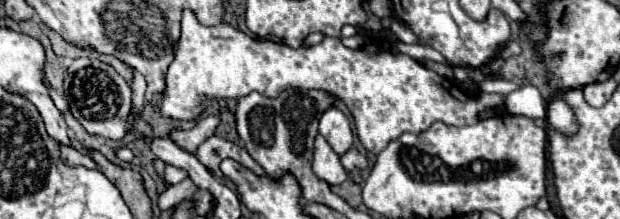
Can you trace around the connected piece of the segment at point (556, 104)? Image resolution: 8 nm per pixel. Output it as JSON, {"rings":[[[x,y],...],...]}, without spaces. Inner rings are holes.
{"rings":[[[553,99],[547,107],[547,123],[553,129],[559,129],[565,135],[573,135],[577,131],[577,119],[573,111],[567,107],[563,99]]]}

